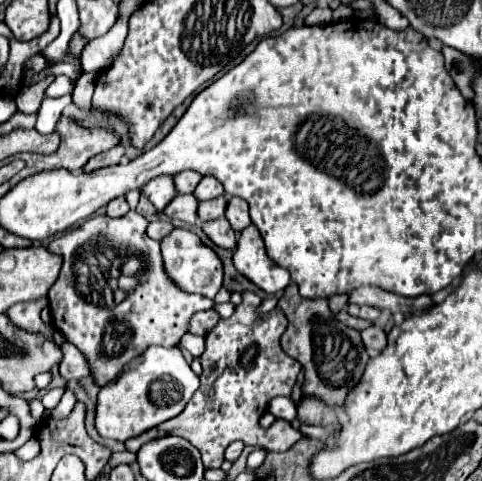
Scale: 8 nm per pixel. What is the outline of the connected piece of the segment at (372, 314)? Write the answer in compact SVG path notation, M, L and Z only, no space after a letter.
M350 305L348 307L348 313L352 317L360 317L360 319L368 319L368 321L376 321L380 317L380 309L376 307L358 307L358 305Z

